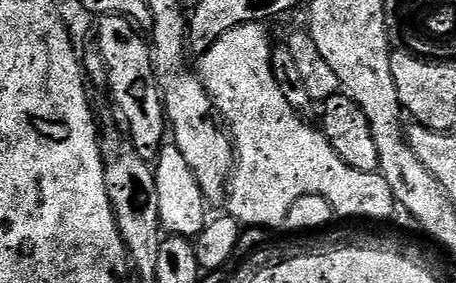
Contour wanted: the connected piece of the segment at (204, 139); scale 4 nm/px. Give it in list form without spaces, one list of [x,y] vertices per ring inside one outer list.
[[[195,71],[176,72],[168,81],[163,81],[162,99],[171,139],[176,148],[182,150],[182,158],[186,158],[190,170],[194,170],[194,178],[198,178],[198,186],[205,201],[223,201],[228,191],[228,179],[232,176],[234,149],[232,137],[212,105],[212,99],[205,90],[204,83]]]

